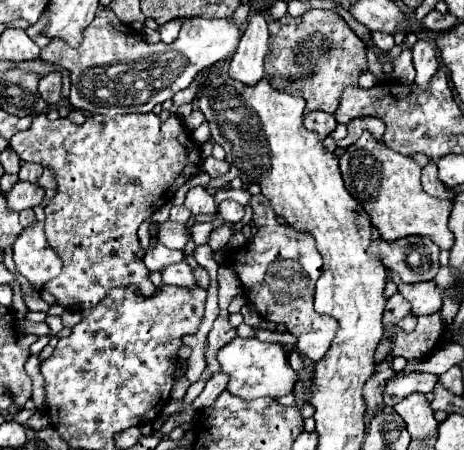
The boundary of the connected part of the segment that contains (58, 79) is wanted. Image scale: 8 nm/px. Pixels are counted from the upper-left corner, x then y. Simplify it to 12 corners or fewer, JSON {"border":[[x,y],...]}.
{"border":[[50,74],[38,92],[50,106],[62,100],[62,76]]}

